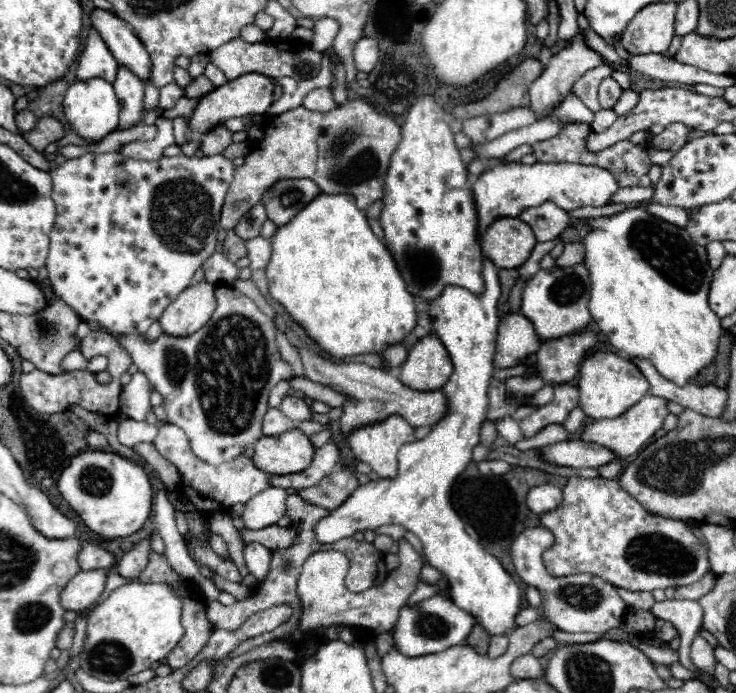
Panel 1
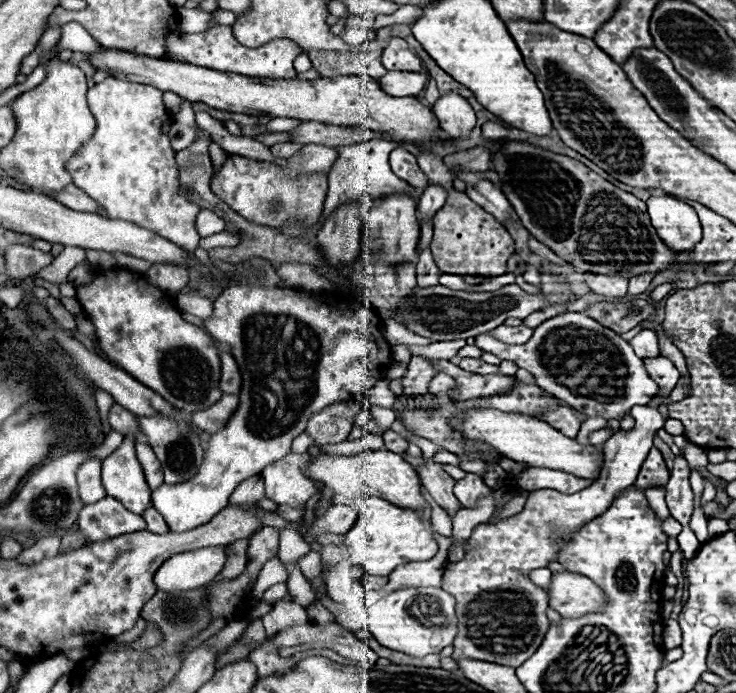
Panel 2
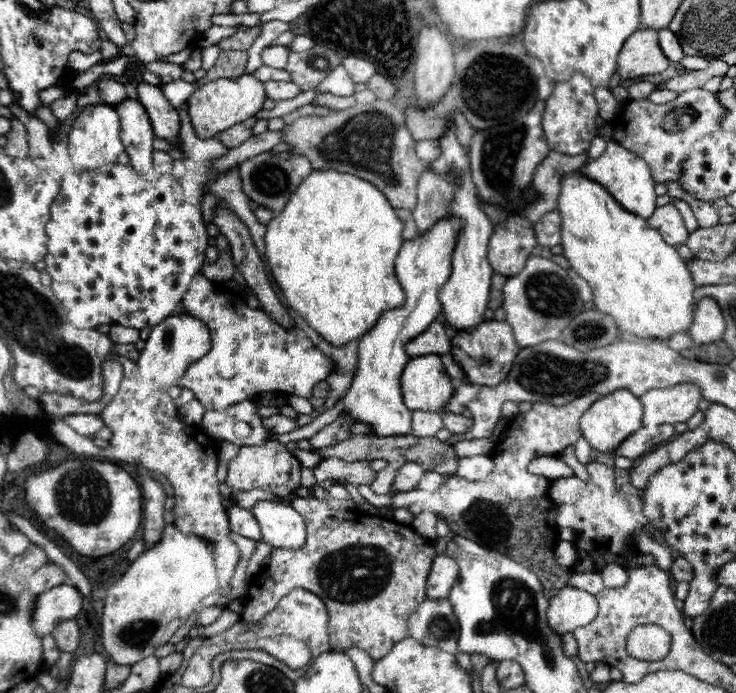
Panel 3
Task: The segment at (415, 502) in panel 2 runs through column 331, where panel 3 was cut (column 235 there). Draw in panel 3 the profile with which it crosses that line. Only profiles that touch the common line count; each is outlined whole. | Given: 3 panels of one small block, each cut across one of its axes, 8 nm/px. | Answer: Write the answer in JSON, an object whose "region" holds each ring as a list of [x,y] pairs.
{"region":[[[268,440],[264,446],[242,446],[240,452],[230,460],[228,464],[228,478],[226,484],[232,490],[250,490],[250,488],[262,488],[266,492],[272,492],[280,498],[292,494],[300,486],[300,470],[302,464],[296,460],[296,456],[286,450],[284,444],[276,440]]]}

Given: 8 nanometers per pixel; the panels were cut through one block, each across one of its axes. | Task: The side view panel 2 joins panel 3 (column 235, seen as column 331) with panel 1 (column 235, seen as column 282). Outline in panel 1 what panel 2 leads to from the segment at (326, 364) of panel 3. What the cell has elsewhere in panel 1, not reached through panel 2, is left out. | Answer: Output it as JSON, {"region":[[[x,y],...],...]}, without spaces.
{"region":[[[218,286],[216,310],[210,322],[186,338],[172,338],[162,334],[158,340],[146,344],[142,336],[128,334],[120,338],[120,344],[130,352],[132,362],[140,372],[148,376],[152,386],[162,394],[166,420],[180,426],[190,438],[192,450],[198,458],[210,464],[222,464],[230,458],[238,458],[246,446],[252,446],[262,436],[262,418],[268,410],[268,394],[280,380],[290,380],[292,368],[282,360],[276,346],[274,322],[260,312],[260,308],[236,288]]]}

